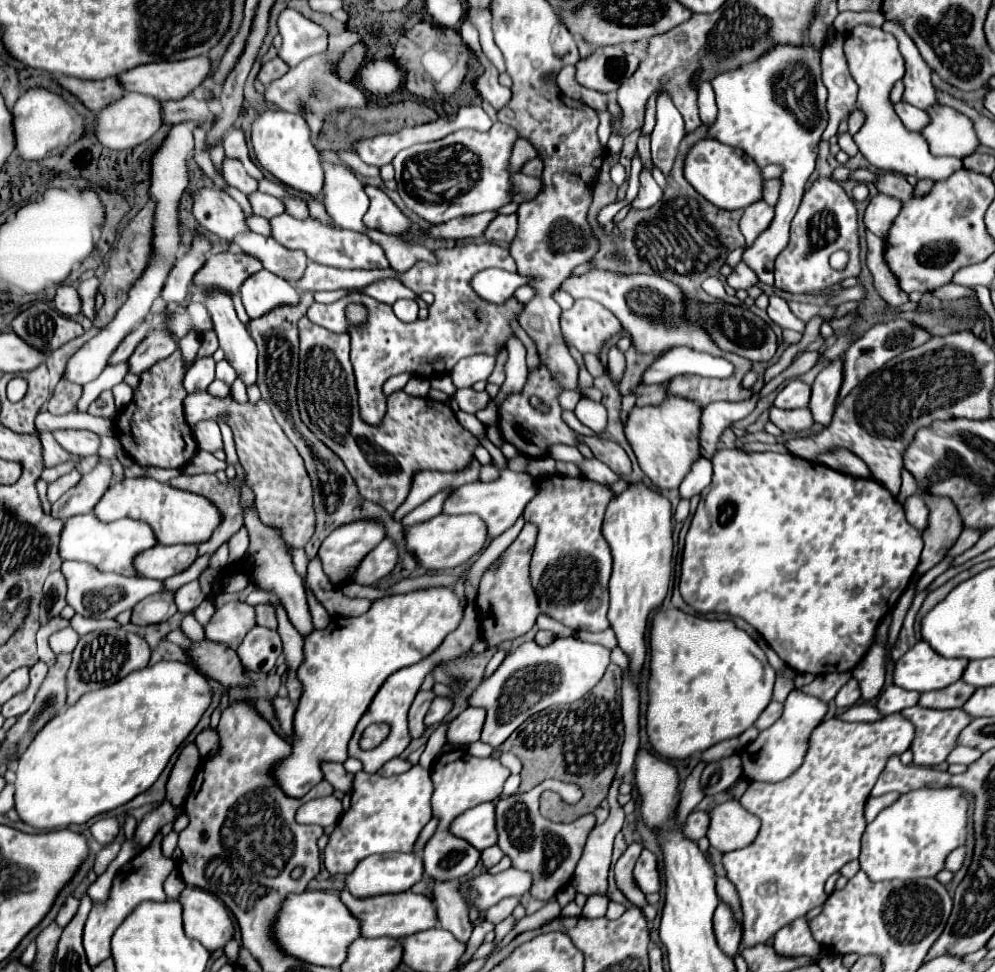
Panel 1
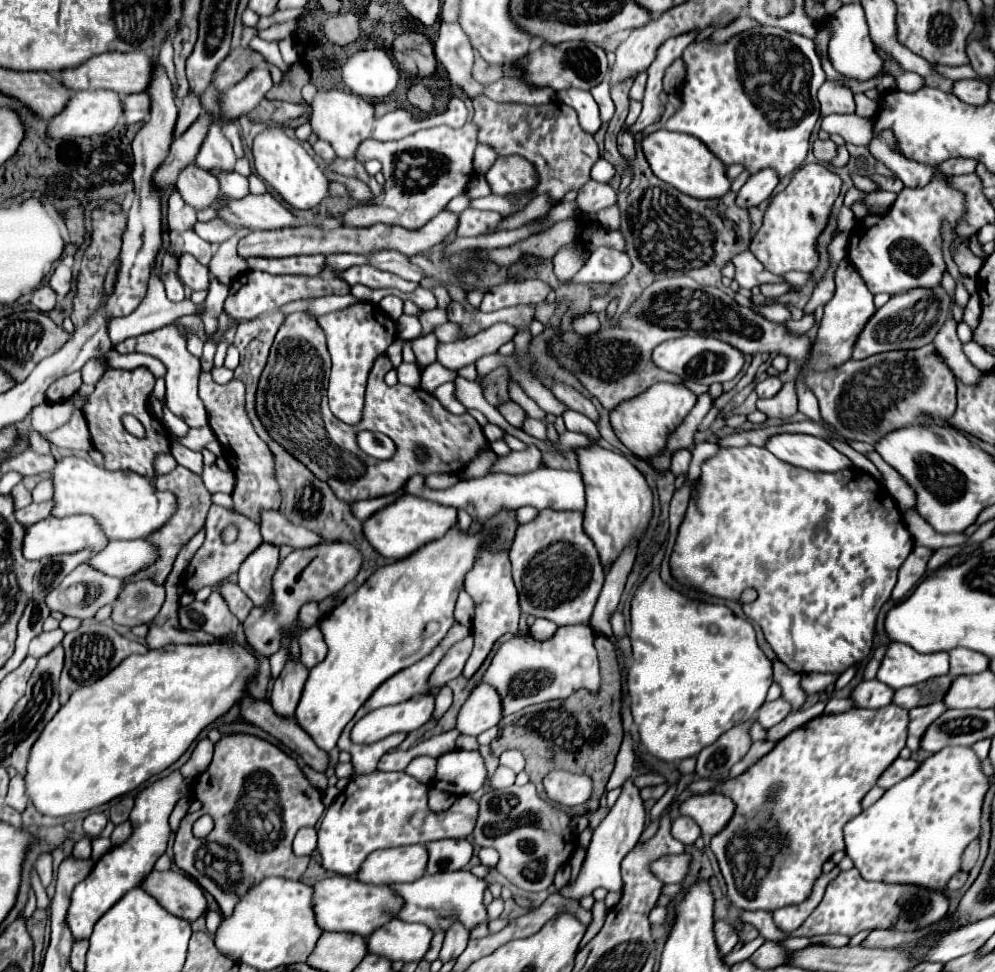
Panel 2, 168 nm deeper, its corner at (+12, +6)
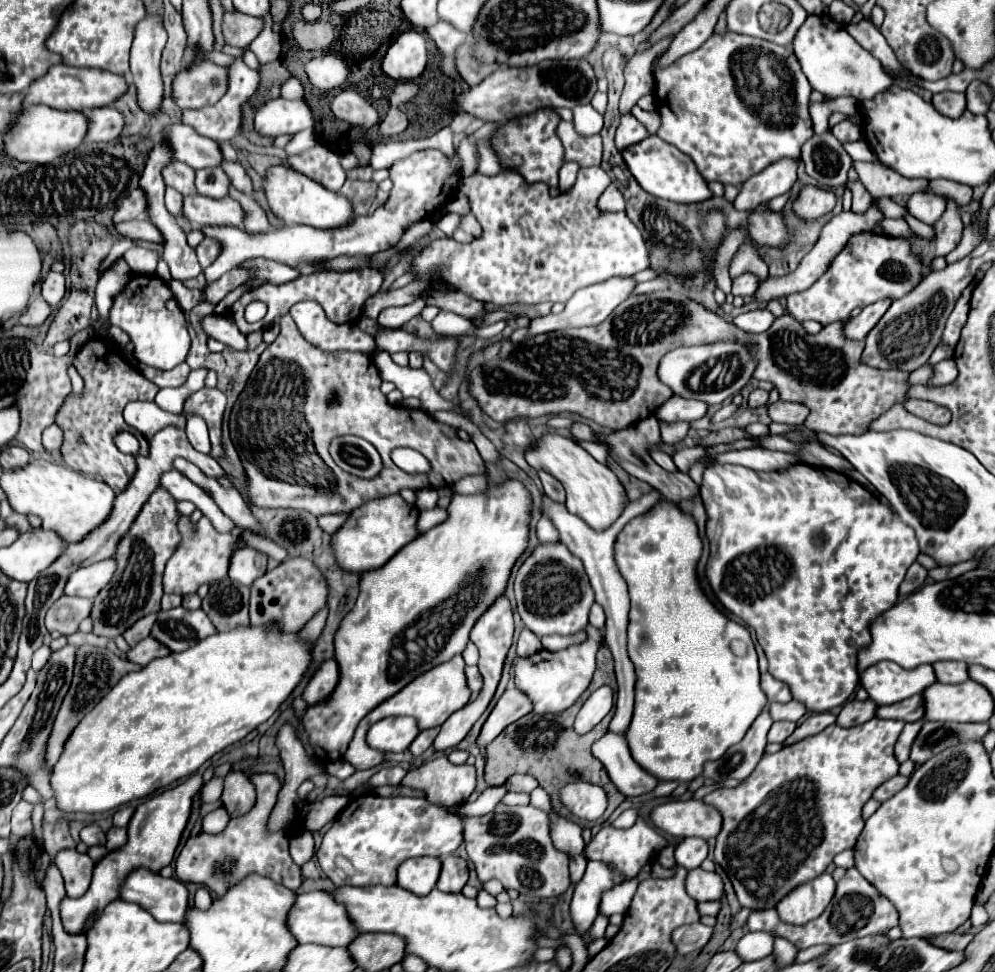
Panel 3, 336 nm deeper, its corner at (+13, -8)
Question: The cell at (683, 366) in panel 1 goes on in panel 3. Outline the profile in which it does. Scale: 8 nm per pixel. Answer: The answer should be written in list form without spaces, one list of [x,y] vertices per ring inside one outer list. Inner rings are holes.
[[[712,343],[698,347],[678,347],[670,351],[660,361],[658,377],[684,399],[698,399],[708,405],[718,405],[736,395],[752,379],[754,367],[756,363],[746,347],[734,343]]]

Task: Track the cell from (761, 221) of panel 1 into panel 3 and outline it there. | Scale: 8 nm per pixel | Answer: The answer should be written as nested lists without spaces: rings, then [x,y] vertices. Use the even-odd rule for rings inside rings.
[[[782,159],[778,163],[772,163],[770,167],[766,167],[766,171],[750,177],[742,185],[740,195],[734,201],[734,207],[738,211],[754,211],[772,197],[788,193],[796,181],[796,169],[798,161],[792,159]]]

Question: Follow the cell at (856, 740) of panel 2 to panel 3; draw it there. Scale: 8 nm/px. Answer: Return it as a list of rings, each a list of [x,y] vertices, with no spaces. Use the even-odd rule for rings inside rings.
[[[880,717],[848,729],[830,725],[818,735],[782,747],[774,755],[764,755],[756,765],[754,775],[740,785],[716,789],[704,797],[704,803],[714,805],[724,817],[722,831],[716,837],[714,861],[726,871],[740,907],[752,911],[776,907],[794,887],[822,875],[838,853],[854,847],[864,827],[860,817],[864,803],[872,797],[876,787],[898,775],[900,763],[894,757],[894,745],[902,729],[904,721],[886,721]]]

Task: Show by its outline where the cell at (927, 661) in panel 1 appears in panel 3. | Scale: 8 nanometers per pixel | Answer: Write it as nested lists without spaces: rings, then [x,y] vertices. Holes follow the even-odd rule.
[[[878,661],[860,677],[862,687],[868,691],[870,699],[876,701],[876,705],[892,705],[904,701],[916,693],[922,693],[936,681],[938,679],[932,665],[904,669],[894,661]]]

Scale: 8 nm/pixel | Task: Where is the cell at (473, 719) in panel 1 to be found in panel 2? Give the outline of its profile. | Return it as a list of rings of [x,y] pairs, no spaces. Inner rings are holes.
[[[481,683],[461,707],[457,717],[457,731],[477,737],[479,733],[495,727],[501,721],[501,709],[501,697],[495,693],[495,687]]]

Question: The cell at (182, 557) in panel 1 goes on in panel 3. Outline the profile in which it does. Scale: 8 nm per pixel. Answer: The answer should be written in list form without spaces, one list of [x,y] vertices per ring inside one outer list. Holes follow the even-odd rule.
[[[114,557],[80,567],[78,571],[74,571],[74,575],[70,575],[64,593],[76,597],[96,597],[98,591],[102,591],[112,581],[114,573],[116,573]]]

